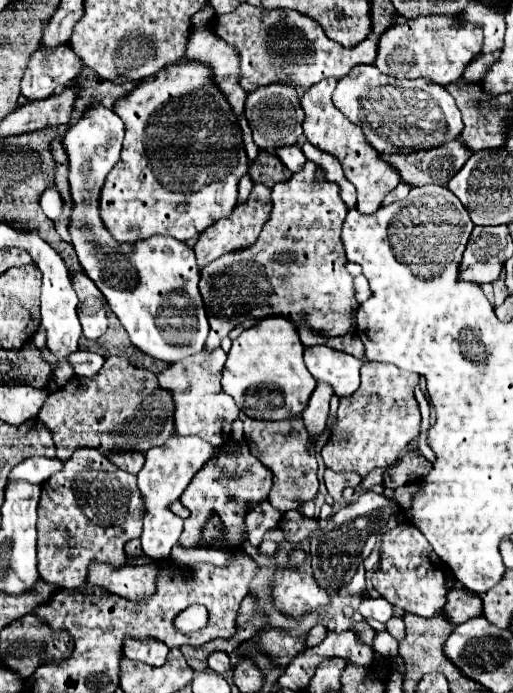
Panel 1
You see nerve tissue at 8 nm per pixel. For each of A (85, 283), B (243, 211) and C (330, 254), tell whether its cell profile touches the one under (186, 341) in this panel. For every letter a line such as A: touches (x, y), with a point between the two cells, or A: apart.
A: touches (98, 290)
B: touches (195, 258)
C: touches (204, 307)

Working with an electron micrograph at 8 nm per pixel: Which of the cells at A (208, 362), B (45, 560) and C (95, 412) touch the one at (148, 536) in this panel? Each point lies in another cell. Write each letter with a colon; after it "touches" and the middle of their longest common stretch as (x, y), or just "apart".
A: touches (200, 438)
B: touches (142, 504)
C: touches (159, 445)

